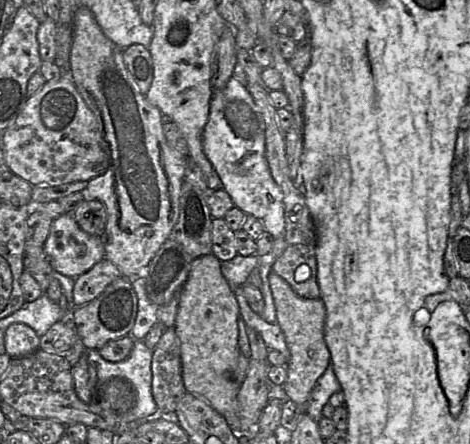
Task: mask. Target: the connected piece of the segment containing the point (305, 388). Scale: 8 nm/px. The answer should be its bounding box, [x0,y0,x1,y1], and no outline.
[269,271,331,411]

